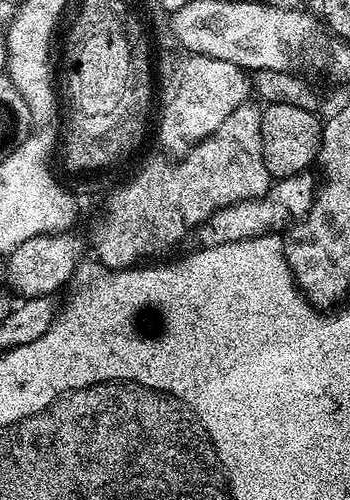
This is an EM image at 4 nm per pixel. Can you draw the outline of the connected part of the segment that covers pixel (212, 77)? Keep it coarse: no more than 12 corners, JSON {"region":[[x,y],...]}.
{"region":[[188,56],[159,143],[182,157],[248,104],[248,70]]}

